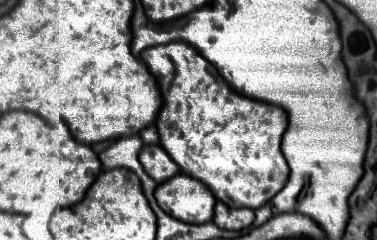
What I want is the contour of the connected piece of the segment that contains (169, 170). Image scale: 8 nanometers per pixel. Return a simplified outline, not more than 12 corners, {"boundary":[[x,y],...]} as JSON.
{"boundary":[[143,145],[139,161],[157,183],[179,173],[161,145]]}

